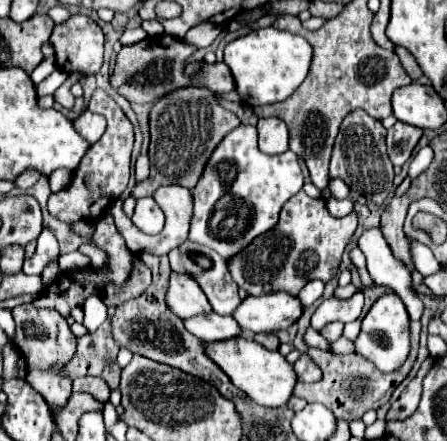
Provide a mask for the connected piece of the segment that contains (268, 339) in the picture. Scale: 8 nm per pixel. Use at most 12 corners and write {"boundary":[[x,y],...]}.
{"boundary":[[257,333],[253,339],[267,347],[277,351],[279,339],[275,333]]}

